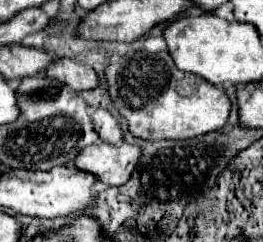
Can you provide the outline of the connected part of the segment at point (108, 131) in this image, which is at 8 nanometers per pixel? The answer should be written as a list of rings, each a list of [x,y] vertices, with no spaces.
[[[97,109],[93,111],[91,115],[91,121],[93,121],[93,127],[99,135],[101,141],[105,143],[121,143],[123,141],[123,135],[121,135],[121,127],[119,127],[119,121],[105,109]]]

